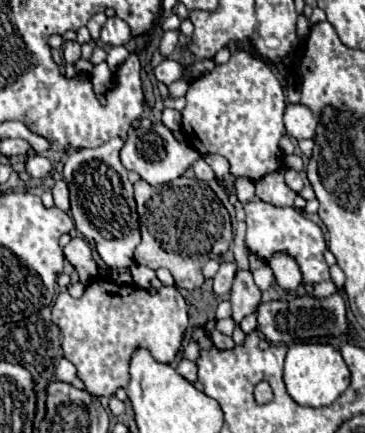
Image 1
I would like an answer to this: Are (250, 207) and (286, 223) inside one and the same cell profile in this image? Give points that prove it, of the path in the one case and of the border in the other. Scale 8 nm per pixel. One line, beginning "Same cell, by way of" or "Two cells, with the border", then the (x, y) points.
Same cell, by way of (270, 213)

